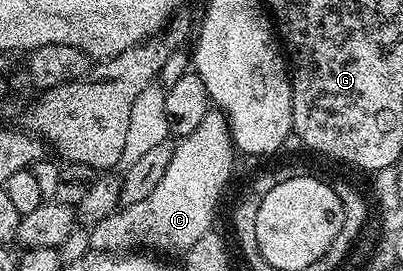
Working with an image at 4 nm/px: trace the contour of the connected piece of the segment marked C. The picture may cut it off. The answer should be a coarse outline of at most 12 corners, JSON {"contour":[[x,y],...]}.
{"contour":[[210,108],[139,204],[92,227],[97,252],[189,250],[214,229],[234,155]]}

